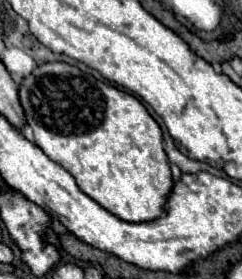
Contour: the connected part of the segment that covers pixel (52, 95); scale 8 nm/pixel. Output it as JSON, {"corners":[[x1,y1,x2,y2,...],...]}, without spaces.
{"corners":[[49,62,39,64,33,74,23,80,19,88,19,100,25,108,27,124,33,130,35,144,53,162,65,168,79,182,79,188,87,196,95,198,95,202,125,222,149,222,165,214,173,178,167,154,163,150,161,128,135,96,89,74,83,74,77,66]]}

